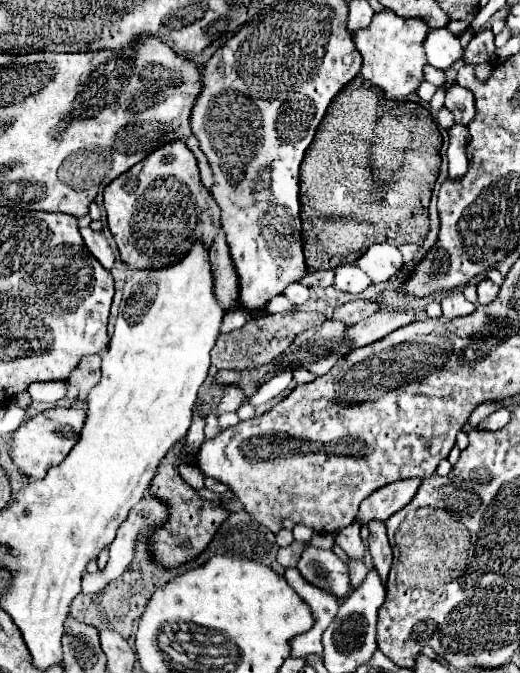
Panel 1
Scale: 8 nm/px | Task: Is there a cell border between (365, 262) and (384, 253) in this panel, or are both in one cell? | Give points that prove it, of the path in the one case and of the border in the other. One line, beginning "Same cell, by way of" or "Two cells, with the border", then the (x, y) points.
Same cell, by way of (374, 257)

